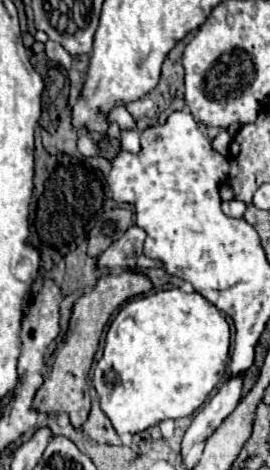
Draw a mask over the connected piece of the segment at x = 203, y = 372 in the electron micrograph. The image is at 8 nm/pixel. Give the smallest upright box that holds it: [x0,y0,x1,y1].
[93,288,231,436]

